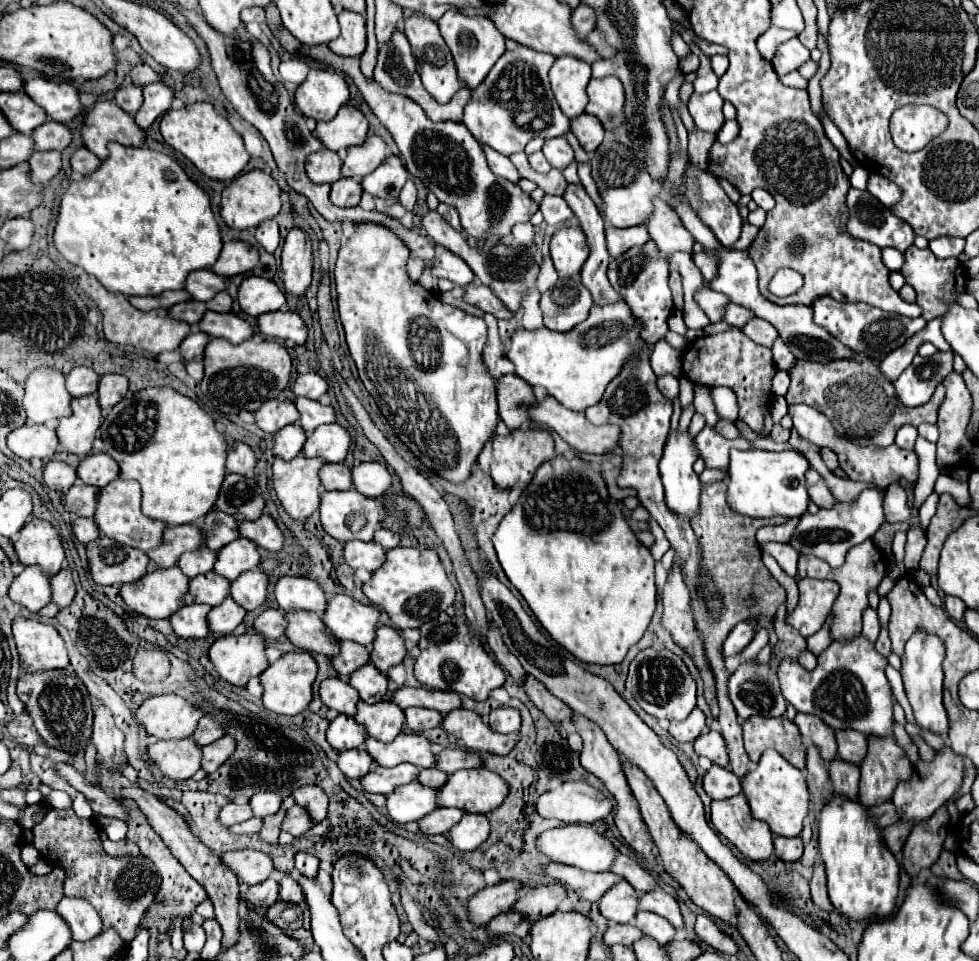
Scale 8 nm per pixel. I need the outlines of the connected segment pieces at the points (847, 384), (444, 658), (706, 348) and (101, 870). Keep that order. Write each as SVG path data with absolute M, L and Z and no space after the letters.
M841 359L841 361L795 361L795 365L789 369L791 387L785 395L789 405L805 403L809 407L819 409L827 417L831 417L835 429L839 435L867 445L891 445L895 441L895 433L903 425L919 427L921 423L935 423L937 421L937 409L945 398L946 389L940 383L935 389L935 395L931 401L927 401L921 407L905 407L897 403L893 385L881 377L877 361L853 361L853 359Z
M441 613L437 619L421 625L419 649L421 655L415 659L415 677L421 685L485 701L489 691L501 687L505 681L503 669L485 653L481 641L471 635L463 621L451 619L447 613Z
M737 327L715 335L703 335L683 349L683 373L689 381L697 385L723 385L733 389L739 403L739 419L745 421L753 431L761 431L765 421L765 405L771 405L773 401L771 381L777 373L769 347L755 345Z
M49 809L45 819L33 827L33 845L35 849L41 849L41 857L45 857L49 863L55 863L67 871L65 879L65 897L81 897L89 901L99 917L103 919L103 929L115 929L119 937L123 937L125 943L129 943L139 927L139 921L143 919L143 913L149 909L149 905L155 899L155 893L159 889L159 875L155 871L155 865L147 861L145 857L109 857L103 851L101 839L99 839L99 829L91 819L81 819L75 815L73 809Z

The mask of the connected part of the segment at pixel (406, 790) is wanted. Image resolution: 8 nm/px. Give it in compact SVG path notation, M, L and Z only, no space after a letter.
M417 781L399 785L395 793L387 795L387 813L395 823L409 823L435 811L435 789Z

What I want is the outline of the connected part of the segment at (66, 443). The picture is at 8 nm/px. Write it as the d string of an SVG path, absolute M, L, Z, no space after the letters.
M95 395L73 399L71 407L73 407L73 415L59 421L57 437L63 451L75 453L79 457L87 457L95 433L101 425L101 409Z

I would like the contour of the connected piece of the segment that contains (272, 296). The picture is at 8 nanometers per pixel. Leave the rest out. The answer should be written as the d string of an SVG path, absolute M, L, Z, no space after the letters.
M251 275L239 285L237 303L243 313L259 317L261 313L279 311L285 305L285 295L273 281Z

